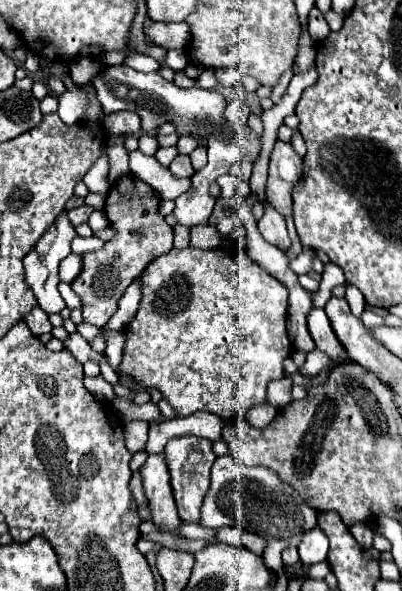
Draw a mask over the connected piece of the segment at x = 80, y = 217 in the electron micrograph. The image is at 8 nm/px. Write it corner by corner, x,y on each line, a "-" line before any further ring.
83,204
83,206
79,206
79,208
73,208
73,210
69,210
67,214
69,214
69,220
71,220
71,224
73,224
73,226
79,226
79,224
87,222
87,218
89,218
89,212
93,212
93,210
95,210
93,206
87,206
87,204

